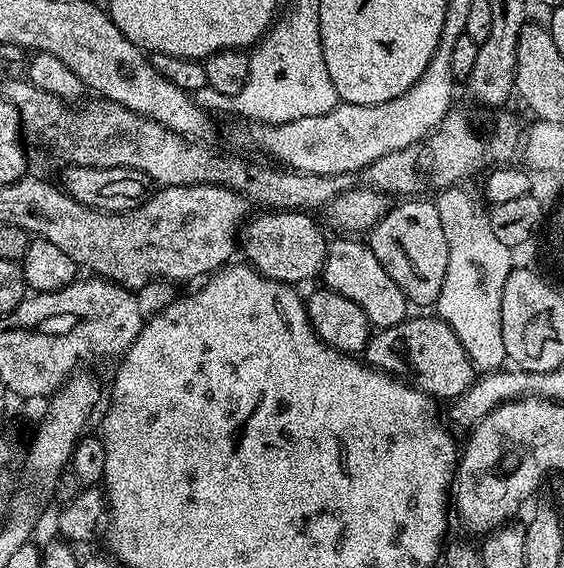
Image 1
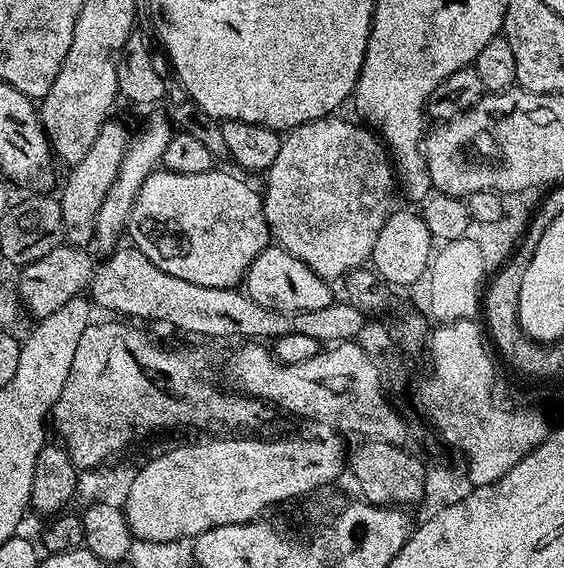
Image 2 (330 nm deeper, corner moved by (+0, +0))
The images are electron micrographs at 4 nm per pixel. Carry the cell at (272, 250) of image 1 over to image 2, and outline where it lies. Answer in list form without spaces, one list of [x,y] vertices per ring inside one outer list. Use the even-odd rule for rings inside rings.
[[[154,170],[138,190],[126,232],[158,270],[194,282],[194,286],[215,288],[236,288],[254,258],[270,244],[261,193],[219,170],[206,174]]]

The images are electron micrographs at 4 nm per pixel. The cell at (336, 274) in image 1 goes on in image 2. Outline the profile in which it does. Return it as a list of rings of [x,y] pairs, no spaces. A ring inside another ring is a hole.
[[[269,246],[254,258],[242,281],[243,291],[258,306],[266,306],[279,312],[305,312],[306,310],[322,310],[322,306],[334,303],[333,285],[323,280],[310,266],[306,266],[298,258],[290,255],[285,248]]]

